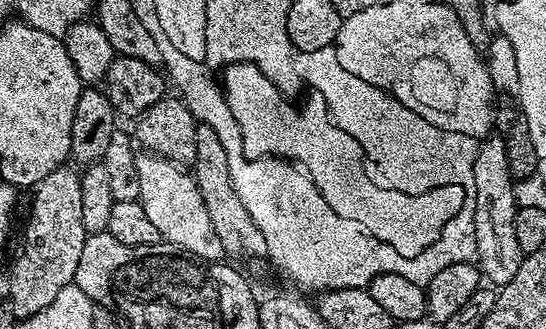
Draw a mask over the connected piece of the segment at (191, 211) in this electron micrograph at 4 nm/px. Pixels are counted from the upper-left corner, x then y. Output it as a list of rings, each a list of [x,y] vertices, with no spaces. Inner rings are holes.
[[[142,152],[136,160],[136,173],[140,176],[140,196],[144,213],[152,219],[152,225],[160,232],[163,242],[181,248],[195,260],[218,260],[223,257],[220,236],[212,228],[212,216],[204,208],[200,188],[194,182],[193,173],[186,174],[177,162],[169,162],[159,154]]]

